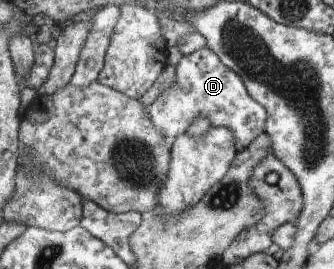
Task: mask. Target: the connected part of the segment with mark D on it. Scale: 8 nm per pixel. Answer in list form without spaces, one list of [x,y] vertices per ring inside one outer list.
[[[205,46],[189,56],[183,56],[176,70],[175,86],[164,90],[160,98],[152,102],[152,106],[148,108],[155,126],[171,141],[191,129],[193,122],[200,117],[211,120],[213,127],[227,126],[239,143],[238,152],[246,150],[246,147],[253,144],[255,138],[266,133],[268,120],[266,108],[251,98],[239,74],[227,67],[211,48]]]

